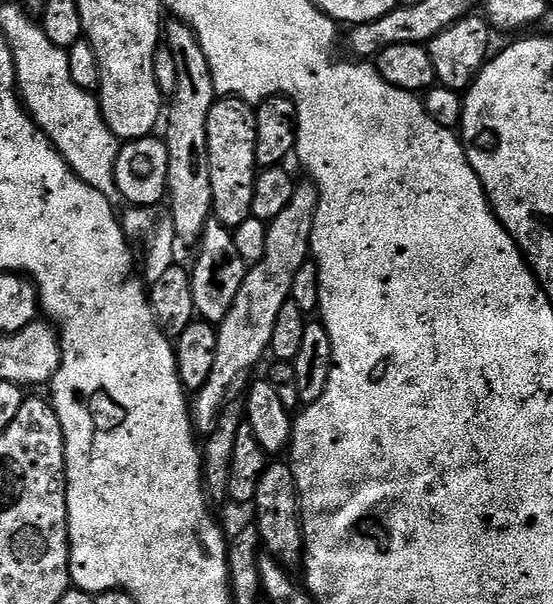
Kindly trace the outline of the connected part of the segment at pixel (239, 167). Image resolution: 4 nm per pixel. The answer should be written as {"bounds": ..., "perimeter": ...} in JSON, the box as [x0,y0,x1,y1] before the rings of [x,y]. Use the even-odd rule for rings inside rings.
{"bounds":[206,97,258,228],"perimeter":[[[235,97],[217,98],[216,104],[210,109],[210,117],[206,117],[206,141],[208,142],[208,160],[210,161],[210,189],[212,190],[212,214],[222,225],[235,228],[242,225],[242,221],[253,218],[251,211],[251,201],[254,199],[256,178],[258,176],[258,168],[256,165],[256,154],[254,153],[254,145],[256,144],[256,108],[253,104],[246,102],[244,99]]]}

